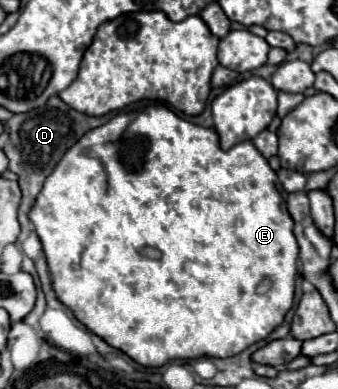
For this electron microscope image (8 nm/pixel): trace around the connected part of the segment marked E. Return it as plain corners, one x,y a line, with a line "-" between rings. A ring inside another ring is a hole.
150,104
144,112
134,112
136,130
130,134
130,114
122,112
108,120
106,124
92,128
66,150
62,160
54,166
54,172
44,180
42,190
38,192
28,218
34,224
34,230
42,242
42,250
46,256
52,290
56,298
66,304
72,314
86,324
88,330
104,338
110,346
128,354
134,362
150,368
164,366
170,360
194,360
194,358
228,358
236,356
254,342
264,340
276,326
282,324
284,314
290,310
294,300
294,278
298,272
298,244
294,238
294,222
286,210
286,202
282,200
280,192
276,190
276,172
268,166
268,160
254,148
250,140
236,144
230,150
222,150
218,142
218,134
212,128
202,128
176,116
164,104
-
142,246
152,246
162,252
160,260
144,258
138,250
-
268,278
270,288
268,292
260,294
256,288
260,282

